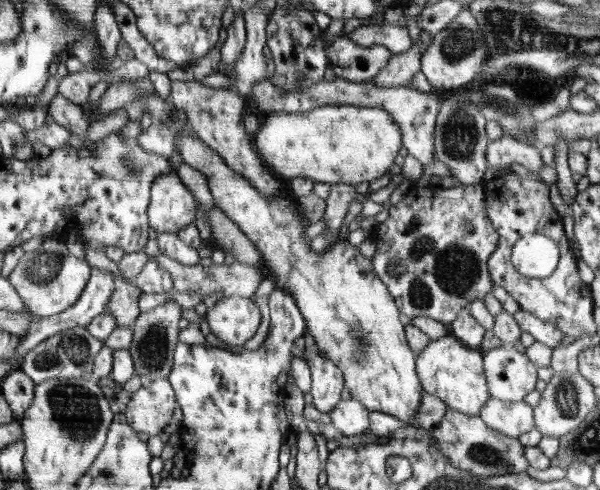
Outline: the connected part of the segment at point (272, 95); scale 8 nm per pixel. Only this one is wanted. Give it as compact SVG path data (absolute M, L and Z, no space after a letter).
M337 77L330 81L323 79L305 90L299 88L291 90L289 94L283 94L281 88L277 88L269 78L265 78L263 82L257 82L245 98L249 110L260 115L266 111L303 113L327 105L379 107L381 110L386 110L401 127L402 145L408 150L408 154L415 156L424 167L435 164L435 122L441 108L437 95L423 94L422 91L413 90L409 86L375 86L373 79L355 84L345 78Z

